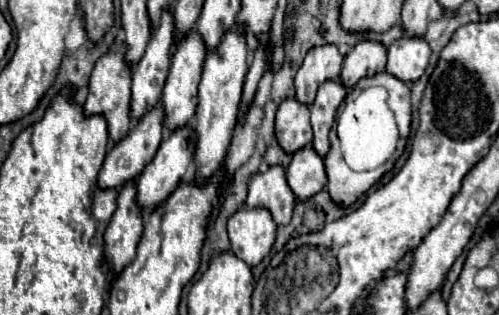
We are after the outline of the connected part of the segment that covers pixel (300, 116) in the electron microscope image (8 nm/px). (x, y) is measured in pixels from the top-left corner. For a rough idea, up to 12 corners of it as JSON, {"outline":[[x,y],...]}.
{"outline":[[285,98],[275,134],[289,154],[311,144],[309,106]]}

